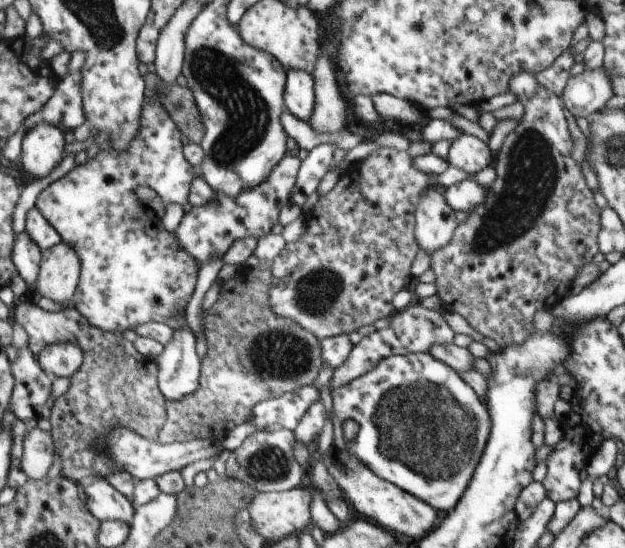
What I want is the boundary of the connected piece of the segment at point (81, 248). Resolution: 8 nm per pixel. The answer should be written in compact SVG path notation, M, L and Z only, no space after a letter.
M147 95L142 106L138 134L124 152L111 147L99 151L85 164L76 164L66 176L49 184L37 197L35 207L62 237L61 242L72 246L80 259L80 280L72 298L72 306L106 332L123 334L126 330L135 331L142 324L164 323L168 318L185 316L197 283L200 263L182 248L174 232L162 228L160 232L156 230L154 236L144 234L150 230L150 226L148 220L140 218L142 214L138 214L139 198L135 192L136 188L152 188L165 205L171 202L183 205L187 202L190 184L197 170L184 156L181 136L182 132L162 104L152 102L152 96Z

